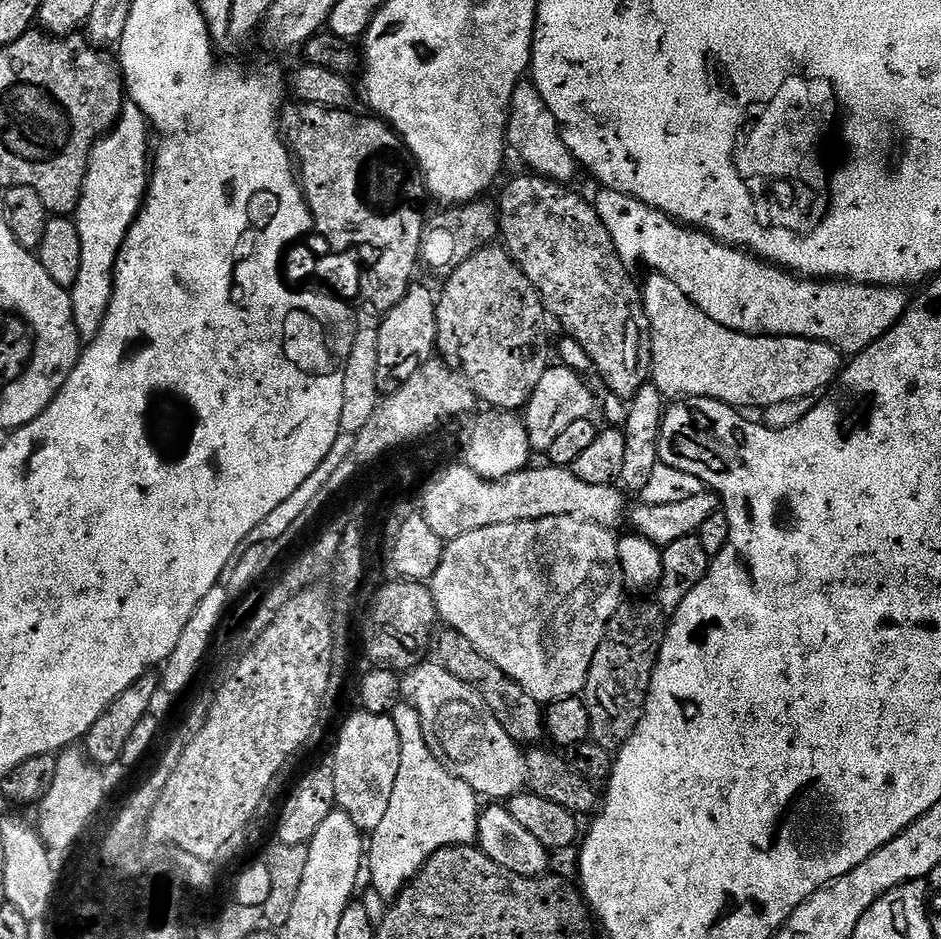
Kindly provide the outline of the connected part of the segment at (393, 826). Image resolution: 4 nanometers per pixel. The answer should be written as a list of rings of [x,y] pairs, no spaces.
[[[402,702],[390,715],[399,738],[397,781],[390,794],[386,817],[370,834],[366,846],[367,873],[369,870],[372,884],[386,904],[395,900],[438,850],[454,845],[473,845],[477,841],[477,822],[482,810],[475,790],[433,755],[416,708],[410,702]]]

